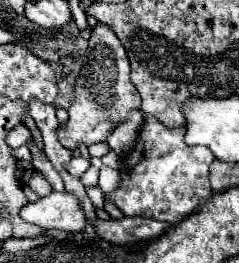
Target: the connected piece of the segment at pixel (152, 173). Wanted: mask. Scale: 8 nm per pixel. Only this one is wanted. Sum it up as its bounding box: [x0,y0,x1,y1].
[103,114,215,226]

